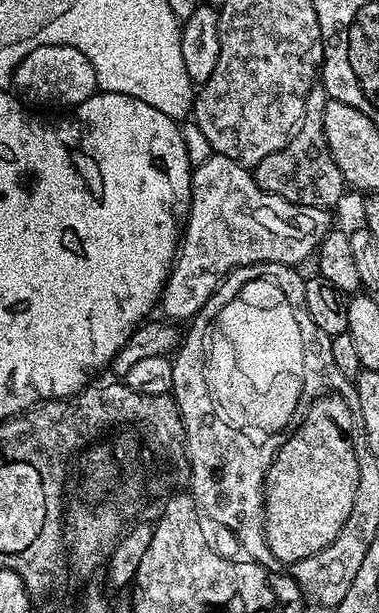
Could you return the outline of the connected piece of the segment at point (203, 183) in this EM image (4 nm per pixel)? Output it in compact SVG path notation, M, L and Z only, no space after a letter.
M219 155L208 157L206 163L195 166L192 171L192 198L188 220L184 223L180 248L176 250L176 260L172 262L164 292L160 294L159 312L164 312L163 316L169 322L187 322L200 312L200 308L212 298L212 292L217 285L234 269L258 263L299 266L299 261L304 261L307 257L309 260L315 254L322 239L328 234L328 215L328 209L295 205L278 195L265 193L258 187L255 176L234 159Z

